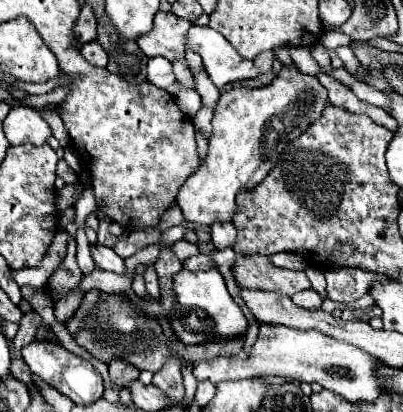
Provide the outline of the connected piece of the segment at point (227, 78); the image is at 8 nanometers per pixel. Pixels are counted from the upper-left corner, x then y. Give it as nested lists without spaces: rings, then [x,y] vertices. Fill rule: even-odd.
[[[193,25],[185,37],[185,49],[191,49],[201,55],[203,67],[215,87],[223,87],[233,81],[255,79],[259,69],[247,59],[243,59],[229,41],[211,27]]]

